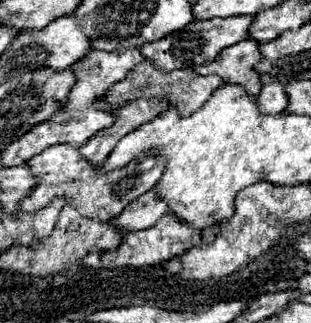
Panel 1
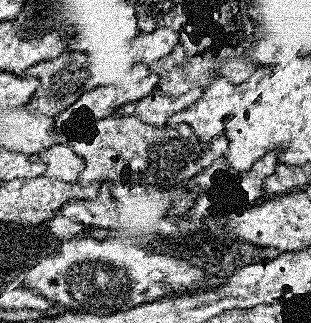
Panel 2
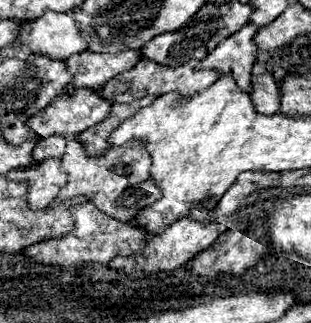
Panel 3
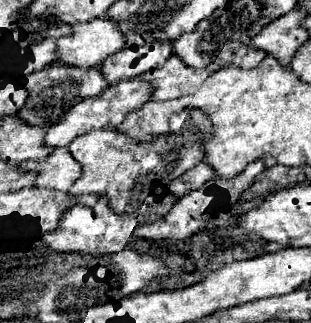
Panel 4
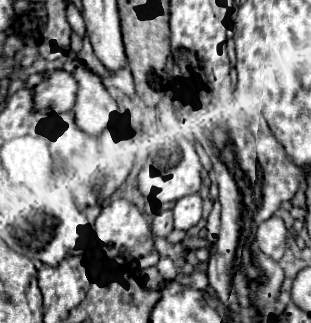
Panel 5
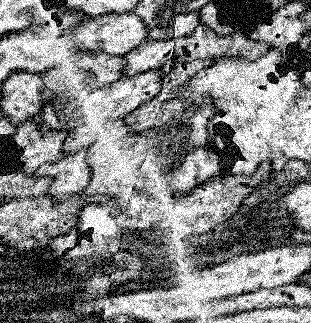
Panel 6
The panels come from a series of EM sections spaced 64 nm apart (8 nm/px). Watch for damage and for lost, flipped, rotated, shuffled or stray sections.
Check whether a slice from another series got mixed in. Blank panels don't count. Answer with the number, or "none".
5

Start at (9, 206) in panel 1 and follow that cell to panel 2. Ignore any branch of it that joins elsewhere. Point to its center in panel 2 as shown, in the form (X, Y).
(62, 163)

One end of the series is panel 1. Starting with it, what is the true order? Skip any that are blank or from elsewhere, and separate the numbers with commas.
1, 3, 6, 4, 2

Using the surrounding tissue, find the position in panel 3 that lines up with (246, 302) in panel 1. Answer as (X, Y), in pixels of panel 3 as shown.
(261, 311)

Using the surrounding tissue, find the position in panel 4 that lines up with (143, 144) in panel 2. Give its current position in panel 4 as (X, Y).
(152, 146)

